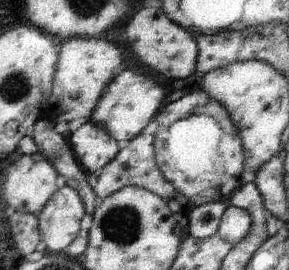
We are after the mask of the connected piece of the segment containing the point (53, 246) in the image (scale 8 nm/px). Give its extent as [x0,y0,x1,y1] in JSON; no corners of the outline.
[37,185,85,254]

